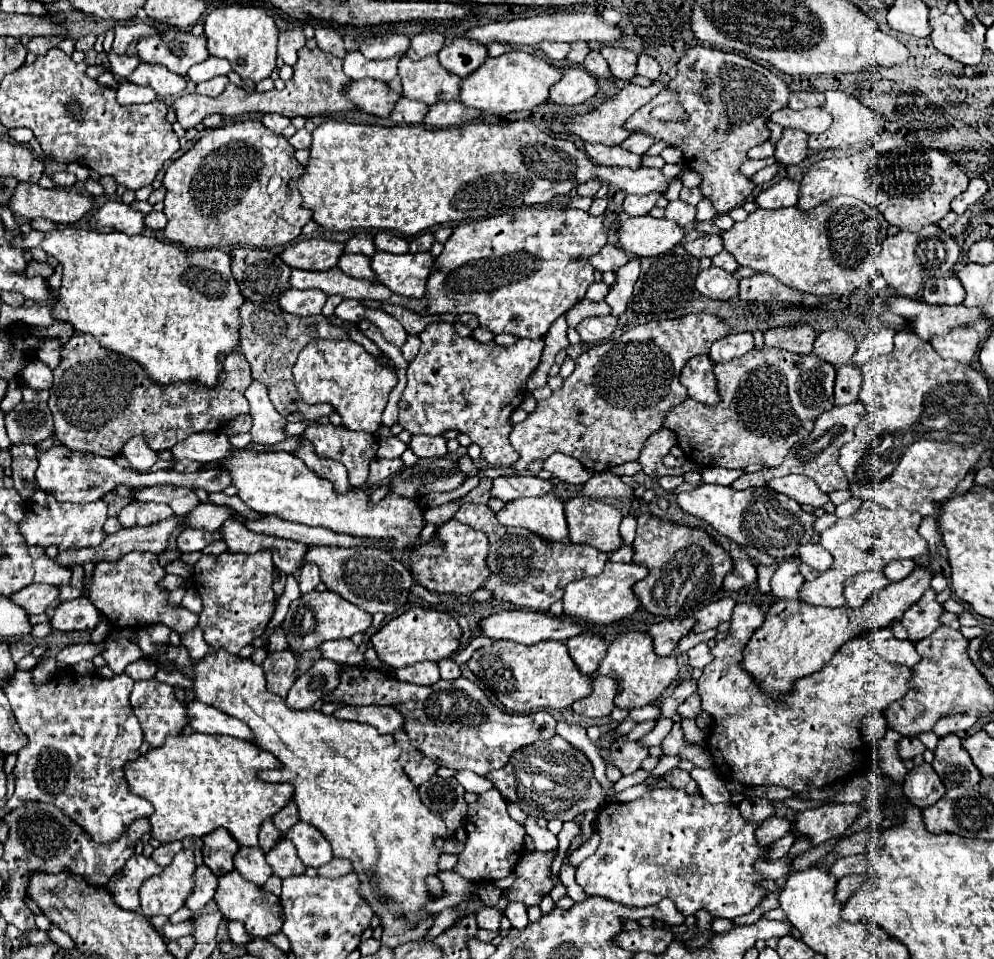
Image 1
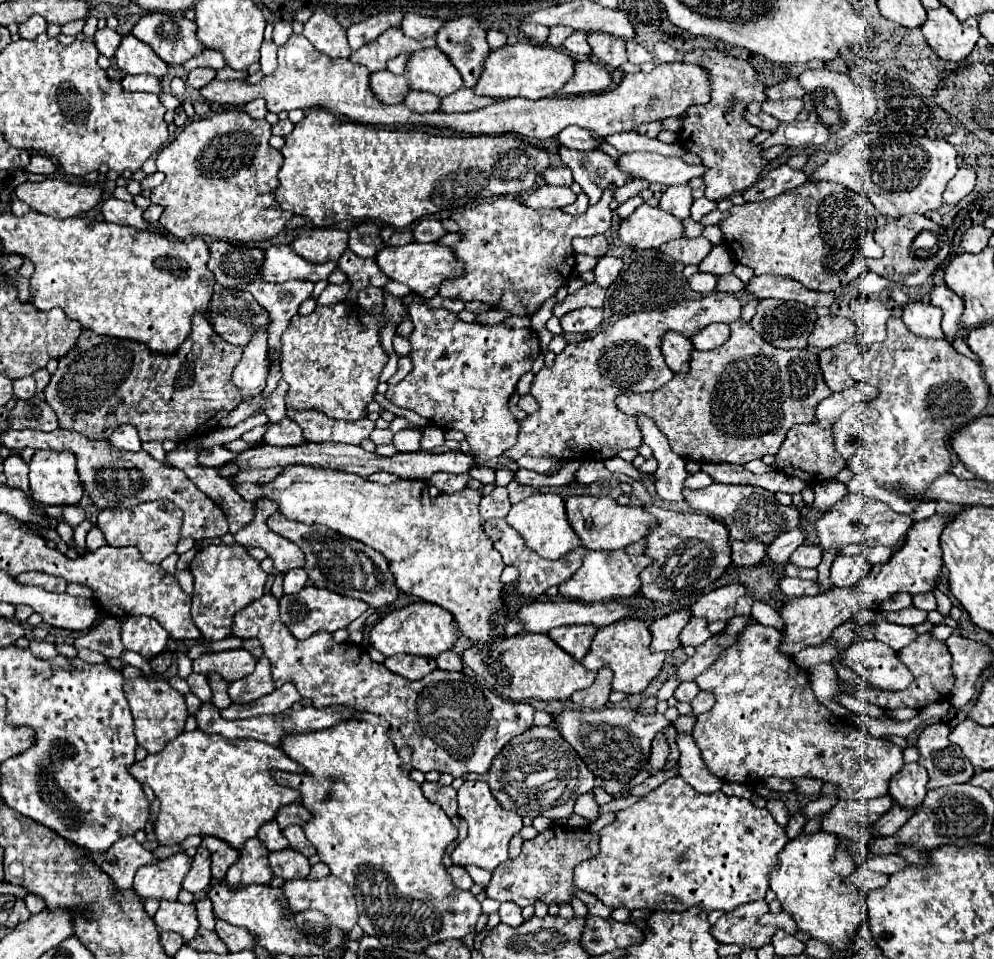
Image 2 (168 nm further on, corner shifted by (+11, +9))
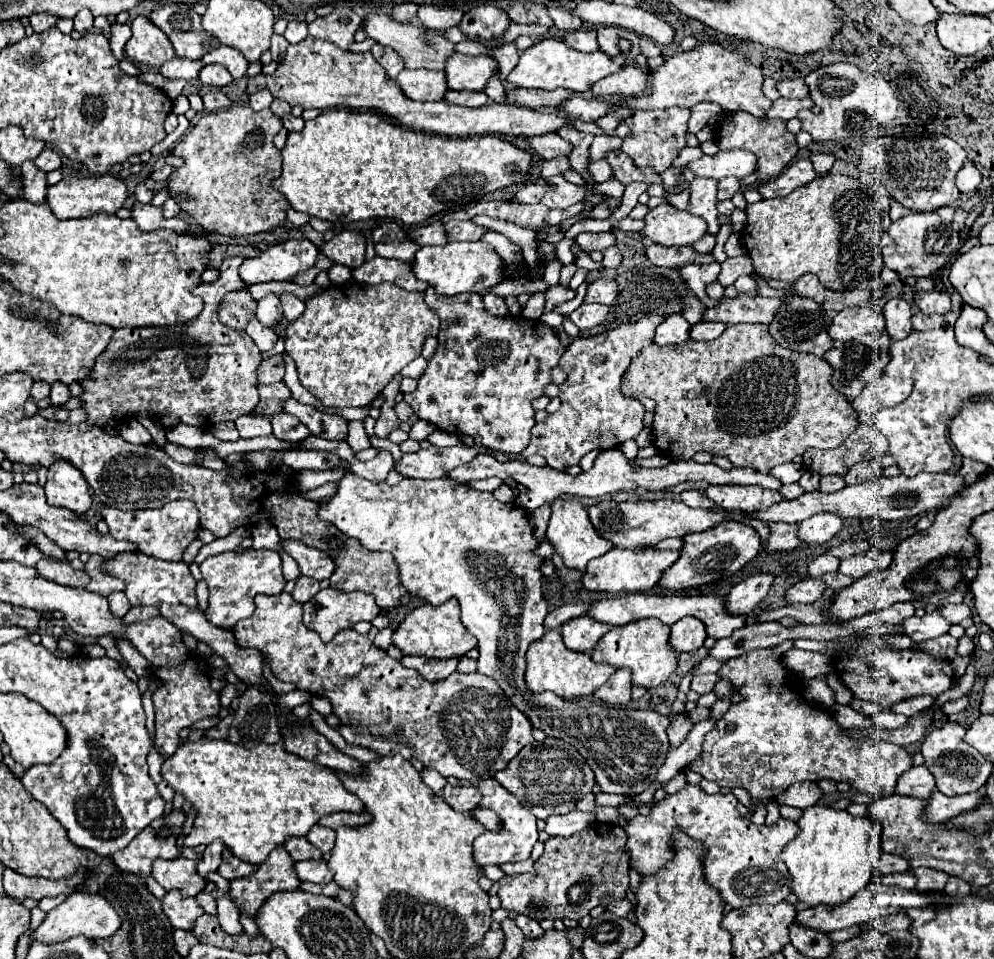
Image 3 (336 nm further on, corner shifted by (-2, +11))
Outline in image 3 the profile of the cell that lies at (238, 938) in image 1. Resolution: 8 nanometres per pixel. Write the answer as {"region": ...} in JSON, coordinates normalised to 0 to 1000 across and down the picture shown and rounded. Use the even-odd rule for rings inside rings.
{"region":[[[202,930],[202,932],[198,932],[198,941],[202,943],[202,947],[204,947],[208,953],[218,955],[218,941],[216,941],[214,932],[210,932],[210,930]]]}

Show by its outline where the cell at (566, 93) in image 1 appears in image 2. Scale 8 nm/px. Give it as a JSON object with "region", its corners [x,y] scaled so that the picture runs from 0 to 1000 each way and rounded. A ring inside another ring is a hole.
{"region":[[[596,63],[579,65],[579,79],[563,94],[567,100],[579,100],[579,98],[594,98],[594,96],[608,96],[616,88],[614,75]]]}

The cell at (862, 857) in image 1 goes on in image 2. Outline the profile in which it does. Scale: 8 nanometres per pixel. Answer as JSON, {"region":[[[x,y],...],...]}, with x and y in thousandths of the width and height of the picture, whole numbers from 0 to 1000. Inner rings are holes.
{"region":[[[873,891],[869,903],[881,909],[889,909],[889,911],[901,911],[911,905],[911,897],[907,893],[875,893]]]}

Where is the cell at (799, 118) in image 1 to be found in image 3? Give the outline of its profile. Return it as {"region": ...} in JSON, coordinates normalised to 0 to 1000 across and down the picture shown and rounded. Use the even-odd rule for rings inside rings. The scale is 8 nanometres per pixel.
{"region":[[[784,102],[778,106],[776,115],[772,117],[772,123],[786,123],[792,127],[792,125],[800,123],[808,113],[818,113],[818,104],[816,102],[808,102],[808,104]]]}

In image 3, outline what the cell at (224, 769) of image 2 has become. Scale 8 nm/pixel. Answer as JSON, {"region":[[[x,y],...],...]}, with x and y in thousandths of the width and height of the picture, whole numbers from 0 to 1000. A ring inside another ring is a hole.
{"region":[[[202,770],[200,774],[184,774],[174,788],[170,788],[162,799],[164,813],[186,830],[188,836],[198,845],[196,857],[184,882],[196,884],[200,880],[212,880],[222,876],[228,880],[234,891],[246,899],[263,901],[271,888],[285,880],[289,872],[309,872],[311,863],[319,859],[325,849],[333,847],[363,847],[365,836],[345,822],[341,811],[333,801],[323,799],[319,795],[311,795],[303,788],[291,786],[287,778],[281,776],[259,776],[257,780],[246,780],[242,776],[232,776],[230,772],[210,772]]]}

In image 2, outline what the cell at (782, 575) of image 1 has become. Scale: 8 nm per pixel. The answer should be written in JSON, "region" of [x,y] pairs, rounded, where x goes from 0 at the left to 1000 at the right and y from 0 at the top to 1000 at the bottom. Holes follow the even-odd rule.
{"region":[[[799,551],[795,555],[787,555],[775,569],[773,569],[773,580],[777,582],[779,588],[789,588],[795,584],[797,576],[807,569],[811,563],[811,553],[809,551]]]}

